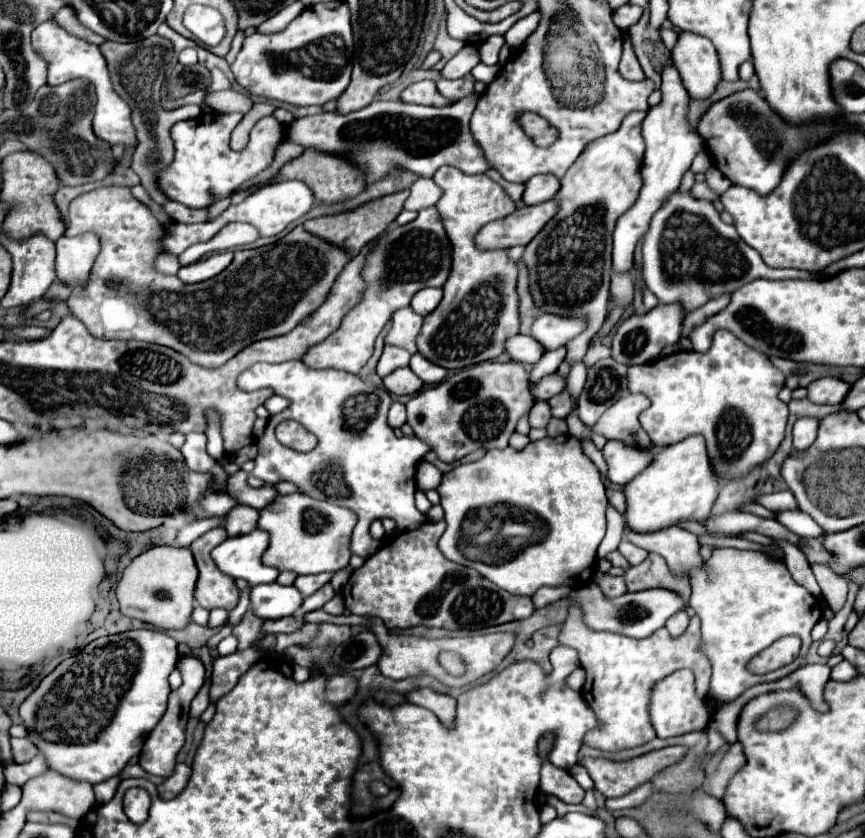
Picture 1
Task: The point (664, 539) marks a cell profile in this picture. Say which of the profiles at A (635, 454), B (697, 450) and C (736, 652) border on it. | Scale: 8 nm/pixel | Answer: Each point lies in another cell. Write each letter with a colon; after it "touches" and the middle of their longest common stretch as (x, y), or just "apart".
A: apart
B: touches (648, 531)
C: touches (695, 566)

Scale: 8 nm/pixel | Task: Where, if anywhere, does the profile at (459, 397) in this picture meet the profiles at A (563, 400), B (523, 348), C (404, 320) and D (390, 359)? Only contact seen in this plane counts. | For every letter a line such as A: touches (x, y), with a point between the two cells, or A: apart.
A: apart
B: touches (521, 362)
C: apart
D: apart

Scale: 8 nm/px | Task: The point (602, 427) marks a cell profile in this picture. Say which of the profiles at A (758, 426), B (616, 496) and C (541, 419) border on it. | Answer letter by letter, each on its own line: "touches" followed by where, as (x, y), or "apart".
A: touches (641, 412)
B: apart
C: apart

